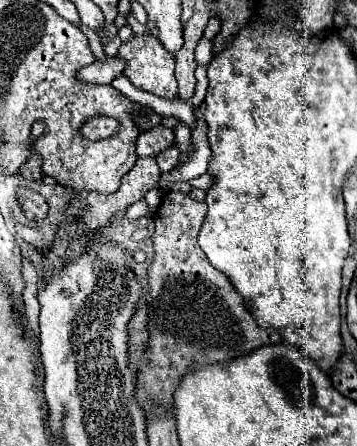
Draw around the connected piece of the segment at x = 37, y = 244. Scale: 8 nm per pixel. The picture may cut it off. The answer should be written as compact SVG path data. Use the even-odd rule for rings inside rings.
M47 223L47 225L39 225L39 227L17 225L17 235L23 241L27 241L29 245L33 245L35 249L39 249L41 253L47 253L51 243L53 243L53 237L55 237L57 229L59 229L57 223Z

